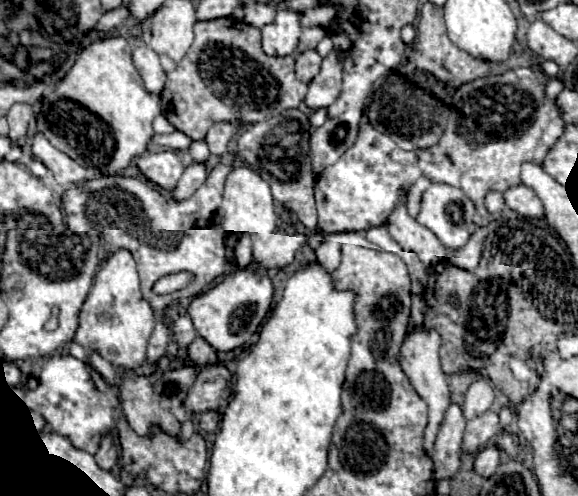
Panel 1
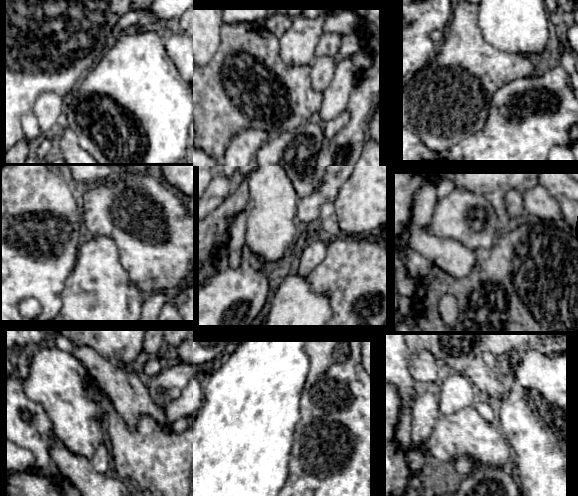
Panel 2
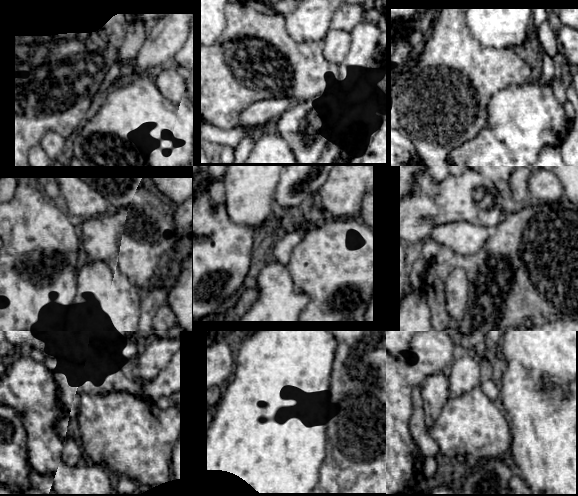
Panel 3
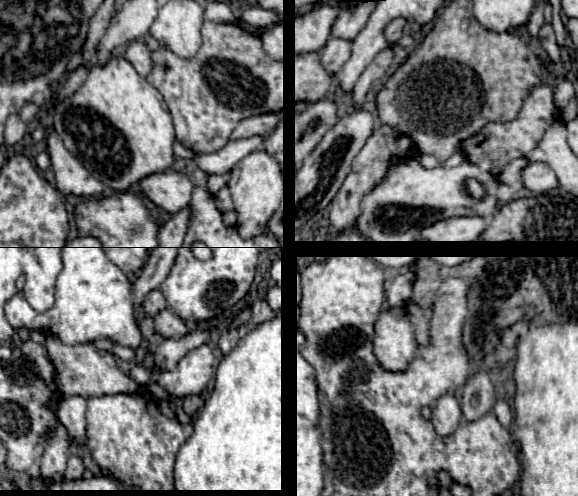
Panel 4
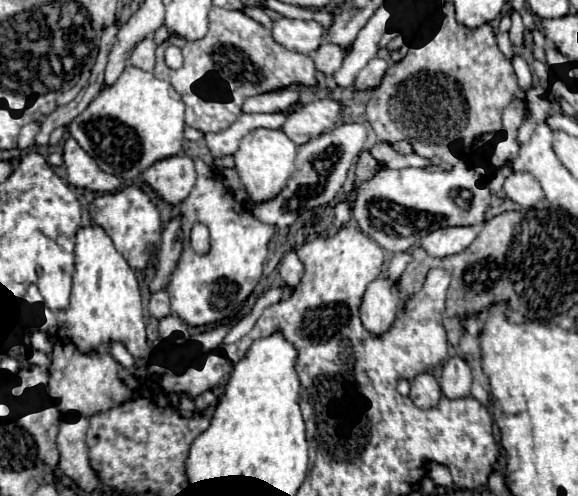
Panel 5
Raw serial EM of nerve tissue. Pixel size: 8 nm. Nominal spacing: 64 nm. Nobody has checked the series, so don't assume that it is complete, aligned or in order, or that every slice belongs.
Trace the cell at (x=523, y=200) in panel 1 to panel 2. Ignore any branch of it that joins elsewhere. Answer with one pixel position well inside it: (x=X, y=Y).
(x=539, y=202)

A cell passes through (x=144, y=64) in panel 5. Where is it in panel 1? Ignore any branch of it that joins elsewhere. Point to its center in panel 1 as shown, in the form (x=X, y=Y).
(x=148, y=63)

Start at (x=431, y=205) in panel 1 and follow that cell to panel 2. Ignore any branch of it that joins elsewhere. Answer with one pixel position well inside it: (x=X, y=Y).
(x=464, y=215)

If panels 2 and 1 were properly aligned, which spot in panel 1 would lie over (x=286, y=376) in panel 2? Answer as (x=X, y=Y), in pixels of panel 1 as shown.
(x=321, y=366)

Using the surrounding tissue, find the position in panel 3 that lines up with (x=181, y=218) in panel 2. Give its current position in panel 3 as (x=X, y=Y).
(x=175, y=219)

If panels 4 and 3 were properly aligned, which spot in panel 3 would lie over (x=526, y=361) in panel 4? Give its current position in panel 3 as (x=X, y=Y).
(x=509, y=344)

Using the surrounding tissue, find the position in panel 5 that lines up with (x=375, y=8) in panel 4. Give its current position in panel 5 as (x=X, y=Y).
(x=364, y=22)

